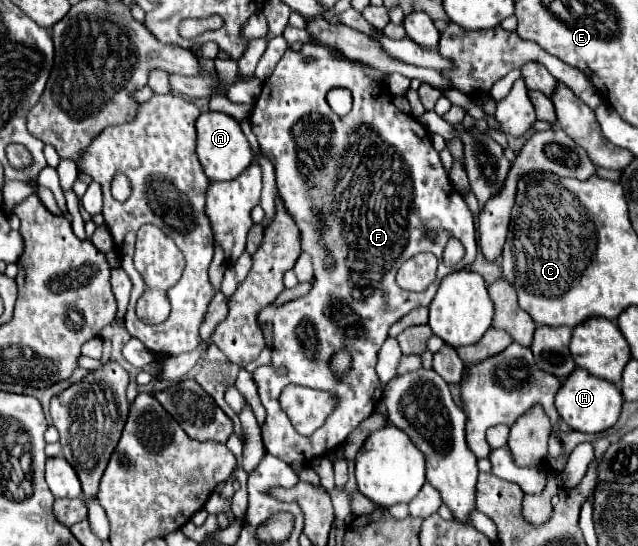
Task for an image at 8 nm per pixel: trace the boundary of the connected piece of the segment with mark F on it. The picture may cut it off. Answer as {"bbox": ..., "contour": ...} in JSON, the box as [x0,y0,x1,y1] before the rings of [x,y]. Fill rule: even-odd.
{"bbox":[249,45,495,465],"contour":[[[303,45],[301,51],[287,49],[281,61],[277,63],[275,71],[265,79],[263,91],[253,105],[253,113],[249,121],[261,149],[267,153],[267,157],[275,165],[277,189],[285,201],[287,211],[299,225],[301,247],[305,253],[313,257],[313,267],[315,267],[313,289],[307,297],[299,297],[281,307],[265,307],[259,313],[261,325],[267,321],[273,323],[273,361],[271,361],[271,367],[259,367],[253,373],[259,387],[261,403],[267,409],[267,421],[261,427],[267,453],[279,457],[287,465],[291,463],[305,465],[315,457],[321,457],[337,449],[339,445],[343,445],[347,435],[365,417],[369,417],[375,411],[382,396],[382,391],[379,390],[381,381],[375,373],[377,353],[383,341],[387,339],[389,327],[395,321],[399,321],[411,309],[427,307],[431,303],[429,327],[433,329],[433,333],[441,337],[445,343],[453,347],[461,347],[461,345],[477,343],[485,335],[485,331],[493,323],[495,309],[483,277],[475,271],[463,269],[471,265],[477,255],[473,215],[465,199],[453,189],[447,177],[447,171],[439,159],[439,153],[431,145],[429,131],[415,117],[401,113],[393,105],[391,93],[387,91],[387,87],[383,83],[377,83],[375,77],[363,71],[363,67],[351,63],[349,59],[335,57],[329,45],[317,45],[317,47]],[[309,55],[315,57],[313,63],[303,61]],[[337,85],[353,89],[353,109],[347,117],[335,115],[325,99],[327,91]],[[337,169],[341,169],[341,189],[345,189],[343,193],[339,193]],[[429,233],[435,233],[435,237],[431,239]],[[449,237],[455,237],[461,243],[465,243],[465,257],[457,263],[457,267],[445,267],[441,261],[441,253]],[[417,253],[433,253],[439,259],[437,279],[433,281],[433,293],[431,293],[431,285],[427,291],[421,291],[421,293],[405,291],[399,285],[395,285],[395,273],[401,267],[401,263],[415,257]],[[355,259],[357,259],[357,269],[355,269],[355,285],[353,285],[351,263]],[[339,349],[347,349],[353,355],[353,367],[343,381],[341,379],[337,381],[329,369],[329,359]],[[279,365],[287,369],[283,377],[275,373]],[[289,383],[297,383],[311,389],[325,389],[327,393],[333,393],[333,397],[337,397],[337,409],[333,409],[333,413],[325,419],[325,425],[309,437],[299,435],[293,429],[289,417],[281,411],[279,393]]]}

